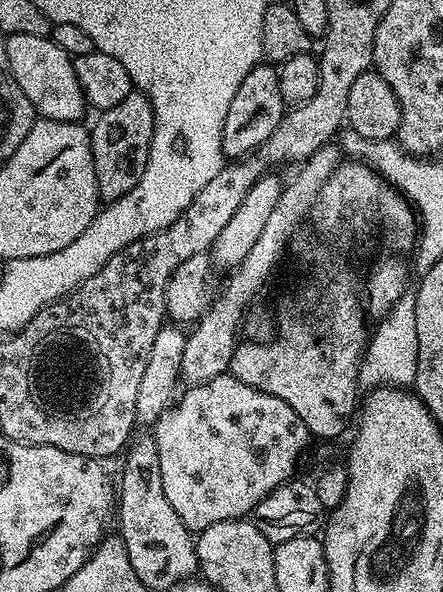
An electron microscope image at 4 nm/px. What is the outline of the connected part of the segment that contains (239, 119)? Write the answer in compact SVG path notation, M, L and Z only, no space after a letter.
M261 64L246 72L246 80L238 84L238 92L234 92L234 100L230 100L230 112L226 112L222 136L225 159L239 160L256 153L261 144L268 142L270 136L274 136L274 128L278 128L285 113L279 69L272 64Z

